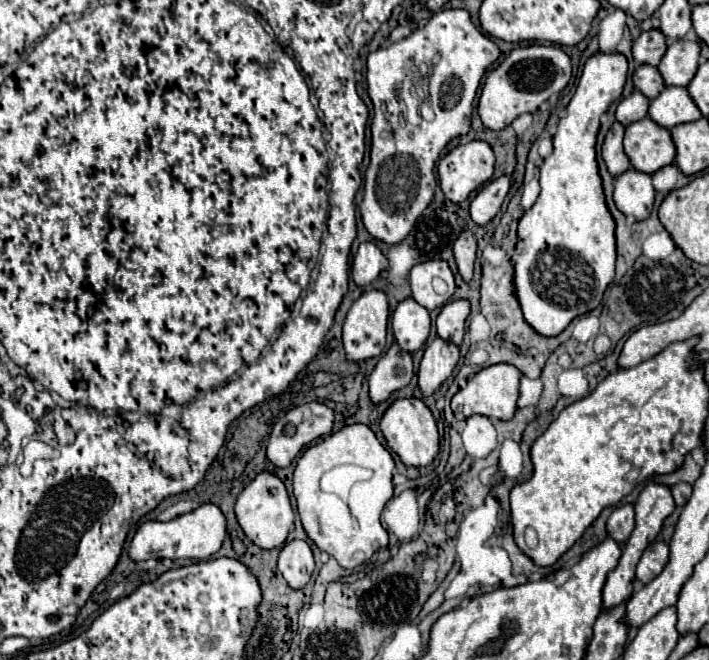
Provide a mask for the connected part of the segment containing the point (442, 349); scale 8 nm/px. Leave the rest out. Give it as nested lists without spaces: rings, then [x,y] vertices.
[[[436,337],[426,349],[418,369],[418,385],[424,395],[432,395],[454,371],[458,363],[458,345]]]

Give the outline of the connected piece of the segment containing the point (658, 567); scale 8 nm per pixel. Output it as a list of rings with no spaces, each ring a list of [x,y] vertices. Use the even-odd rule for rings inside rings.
[[[652,543],[648,545],[648,549],[644,551],[638,567],[636,567],[636,579],[646,585],[650,583],[658,571],[662,571],[662,567],[666,565],[668,559],[668,545],[666,543]]]

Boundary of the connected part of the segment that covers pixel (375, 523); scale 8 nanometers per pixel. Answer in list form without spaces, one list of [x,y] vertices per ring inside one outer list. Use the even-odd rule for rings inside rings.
[[[354,423],[354,425],[346,425],[340,431],[324,437],[320,443],[308,447],[302,457],[296,463],[294,469],[294,497],[296,497],[296,507],[304,525],[304,531],[308,533],[308,537],[328,555],[332,555],[342,567],[346,569],[356,569],[360,567],[364,561],[368,561],[380,547],[388,545],[388,531],[382,527],[380,523],[380,513],[386,505],[386,501],[392,497],[392,473],[394,473],[394,459],[392,453],[378,441],[378,437],[374,435],[374,431],[368,425],[362,423]],[[336,465],[356,465],[356,467],[364,467],[370,469],[374,473],[372,479],[368,481],[360,481],[356,485],[356,497],[348,503],[344,499],[340,499],[338,495],[332,493],[324,493],[320,489],[320,477],[334,469]]]

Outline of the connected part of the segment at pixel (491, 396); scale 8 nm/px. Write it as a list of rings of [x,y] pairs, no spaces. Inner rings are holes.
[[[496,363],[490,367],[484,367],[474,377],[468,379],[466,387],[462,387],[452,397],[452,411],[456,419],[468,419],[470,415],[486,415],[496,419],[512,419],[516,413],[516,399],[518,399],[518,383],[520,383],[520,371],[510,363]]]

